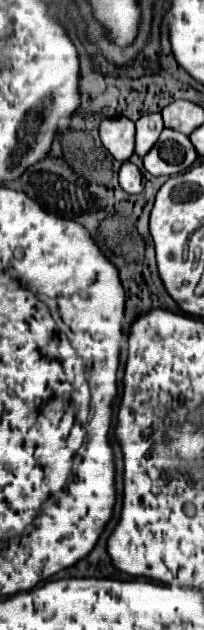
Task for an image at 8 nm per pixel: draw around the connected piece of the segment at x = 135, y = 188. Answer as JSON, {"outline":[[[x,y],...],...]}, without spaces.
{"outline":[[[122,163],[120,167],[120,187],[128,193],[142,193],[144,183],[142,183],[142,173],[134,163]]]}

